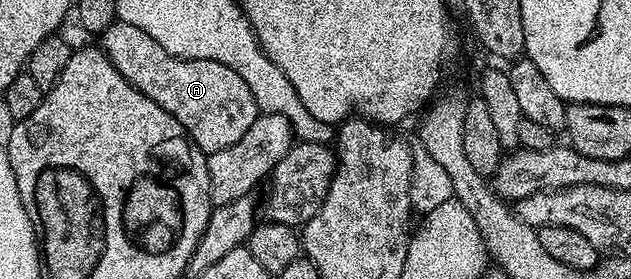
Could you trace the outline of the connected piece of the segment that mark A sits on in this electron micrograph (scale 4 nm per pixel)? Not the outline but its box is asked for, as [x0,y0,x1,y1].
[98,21,258,155]

